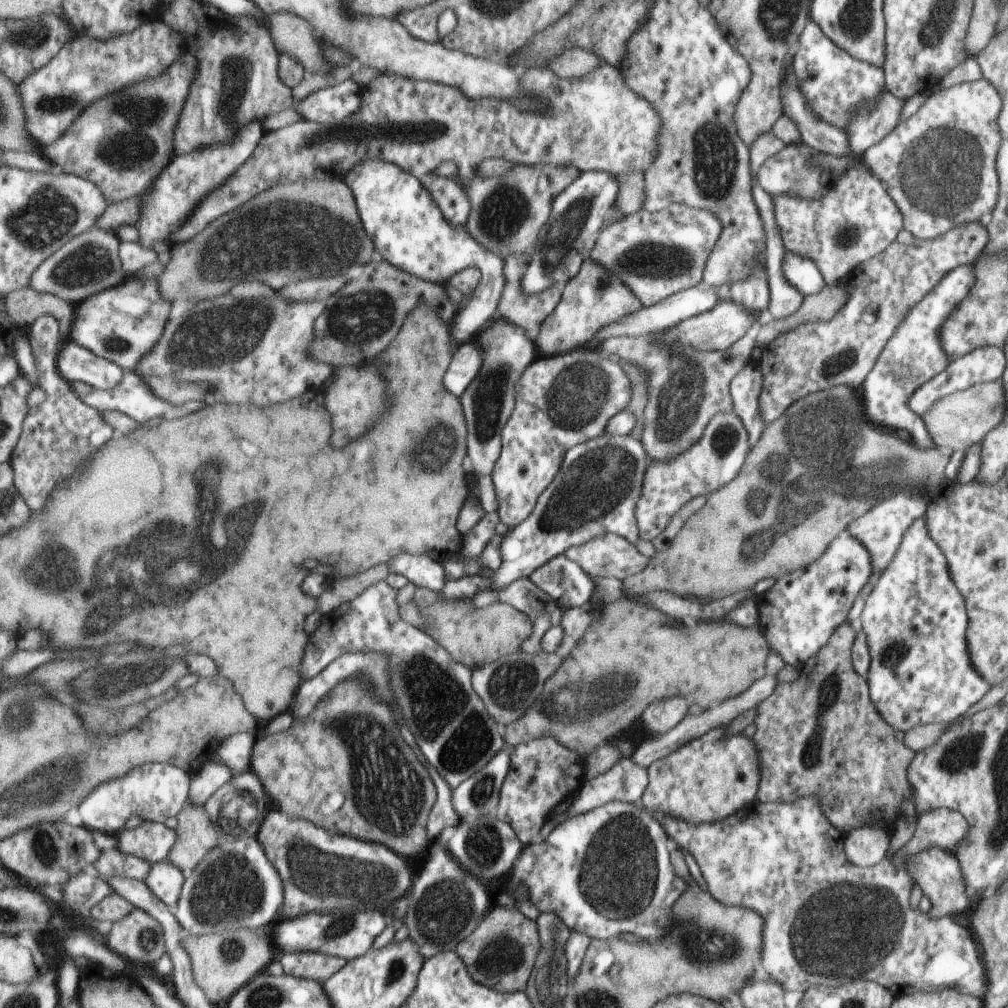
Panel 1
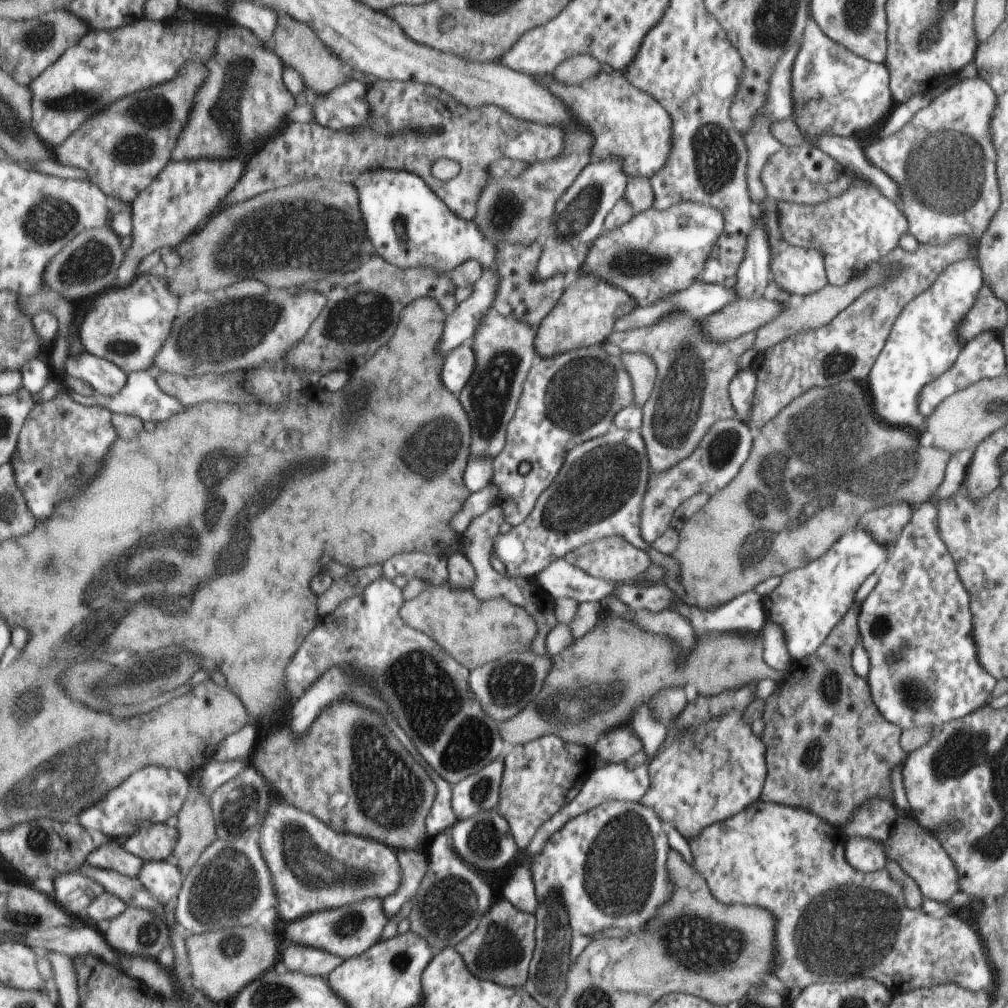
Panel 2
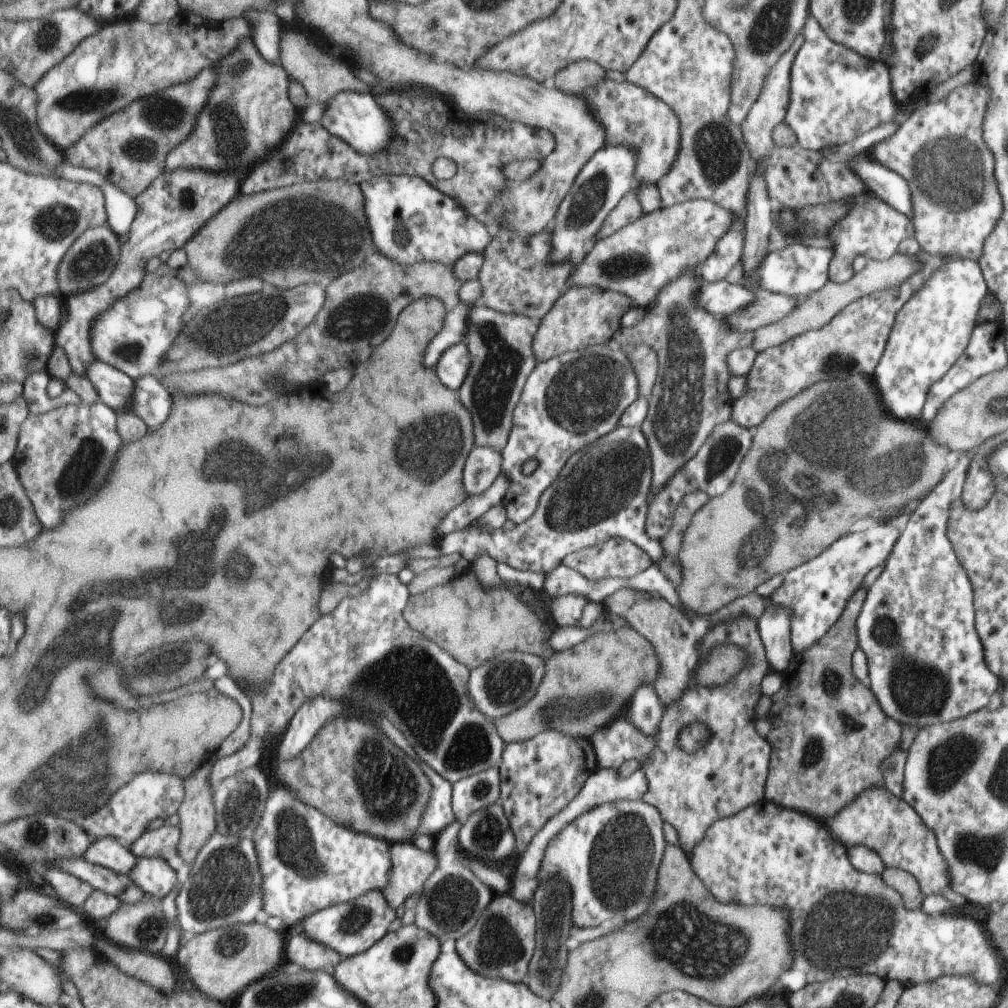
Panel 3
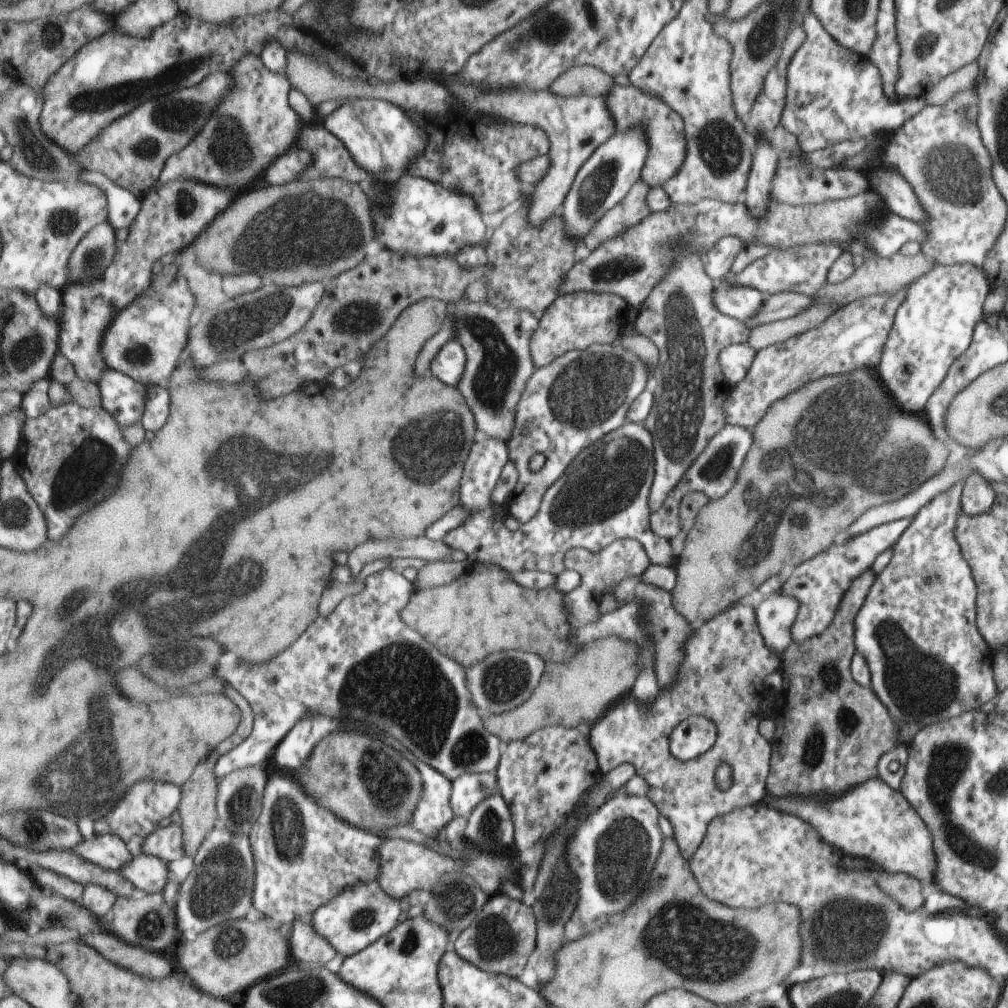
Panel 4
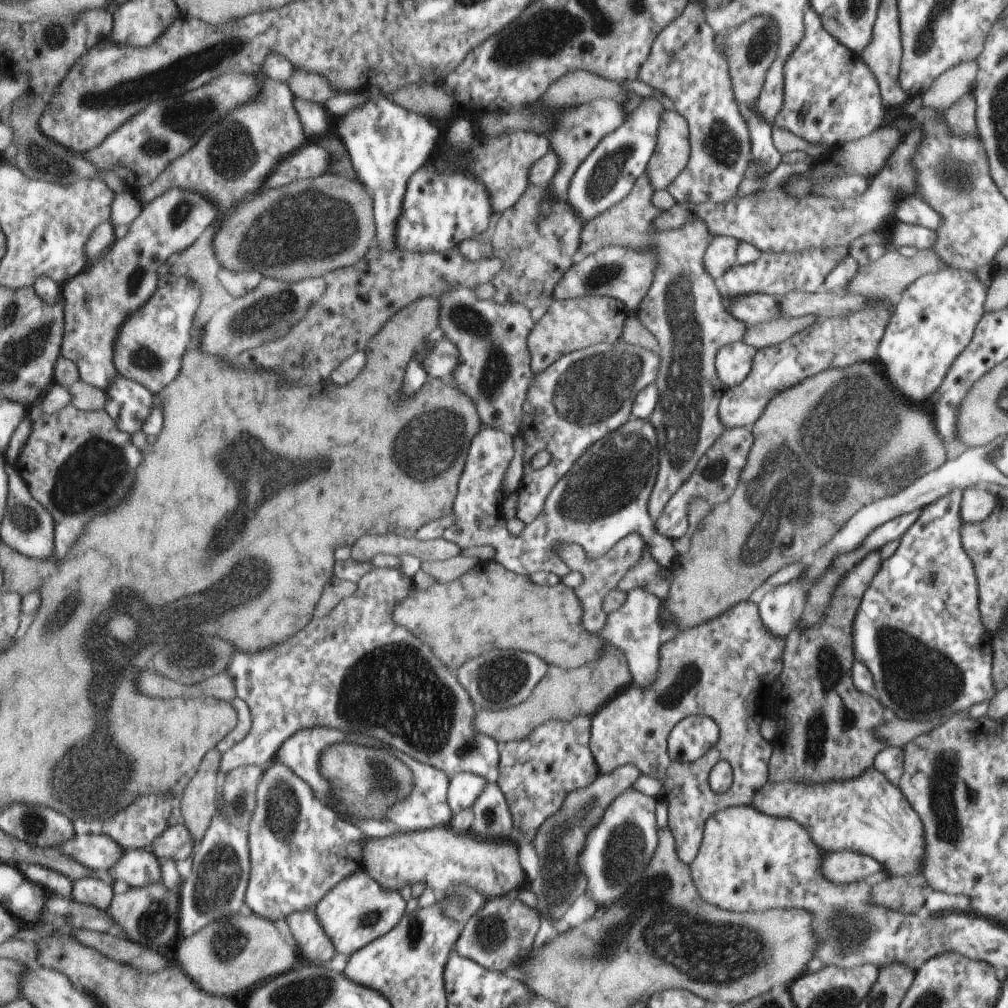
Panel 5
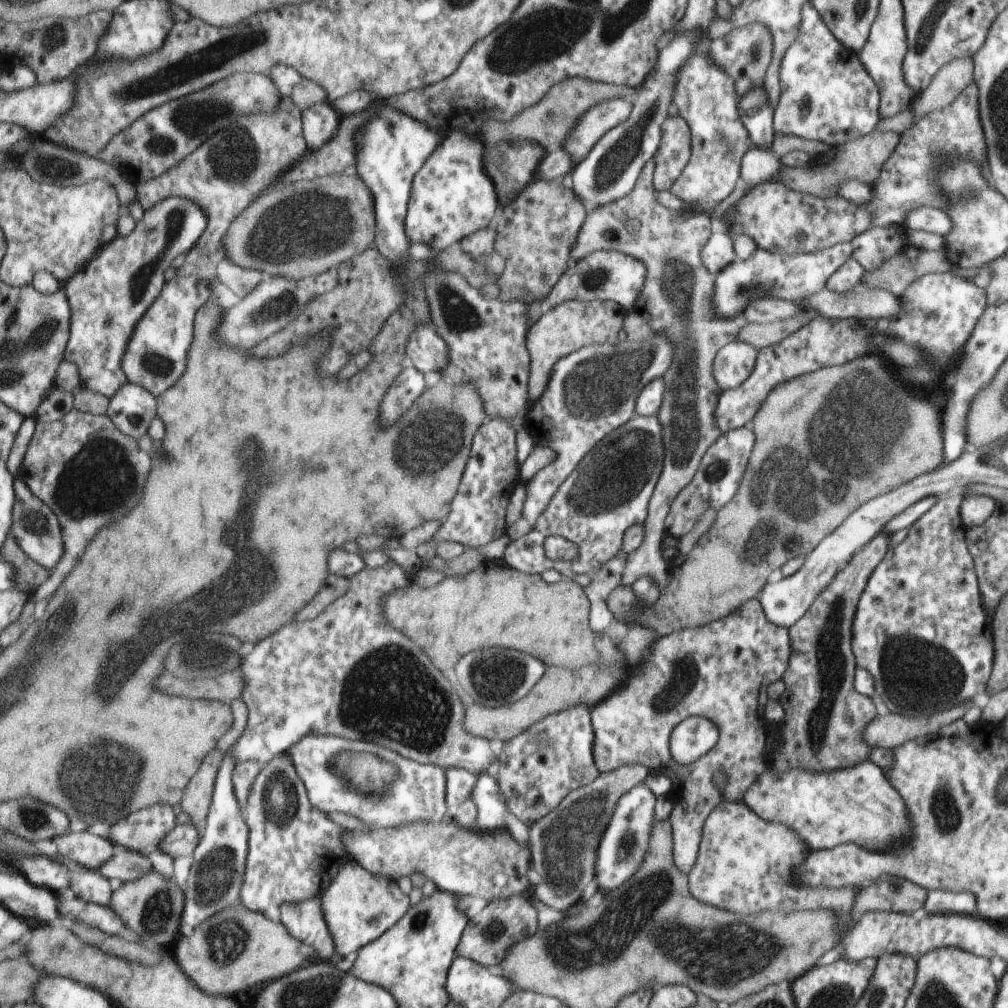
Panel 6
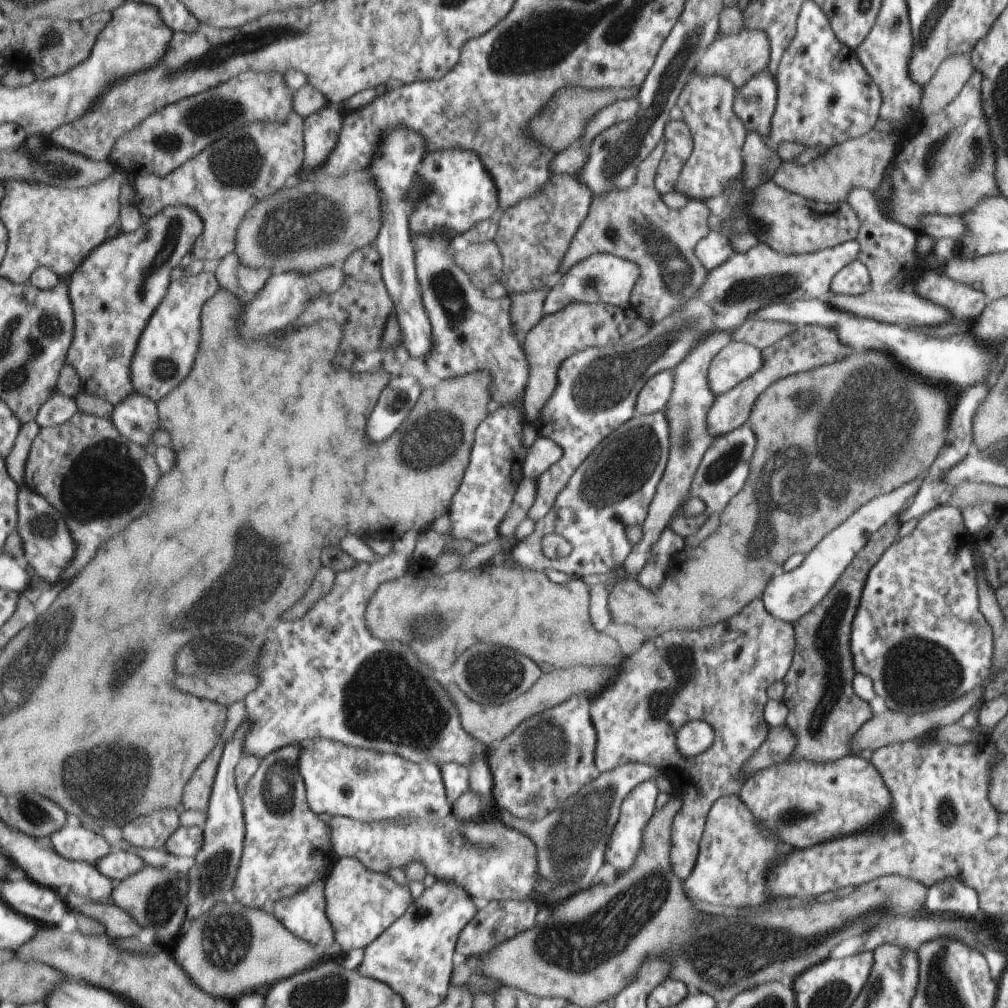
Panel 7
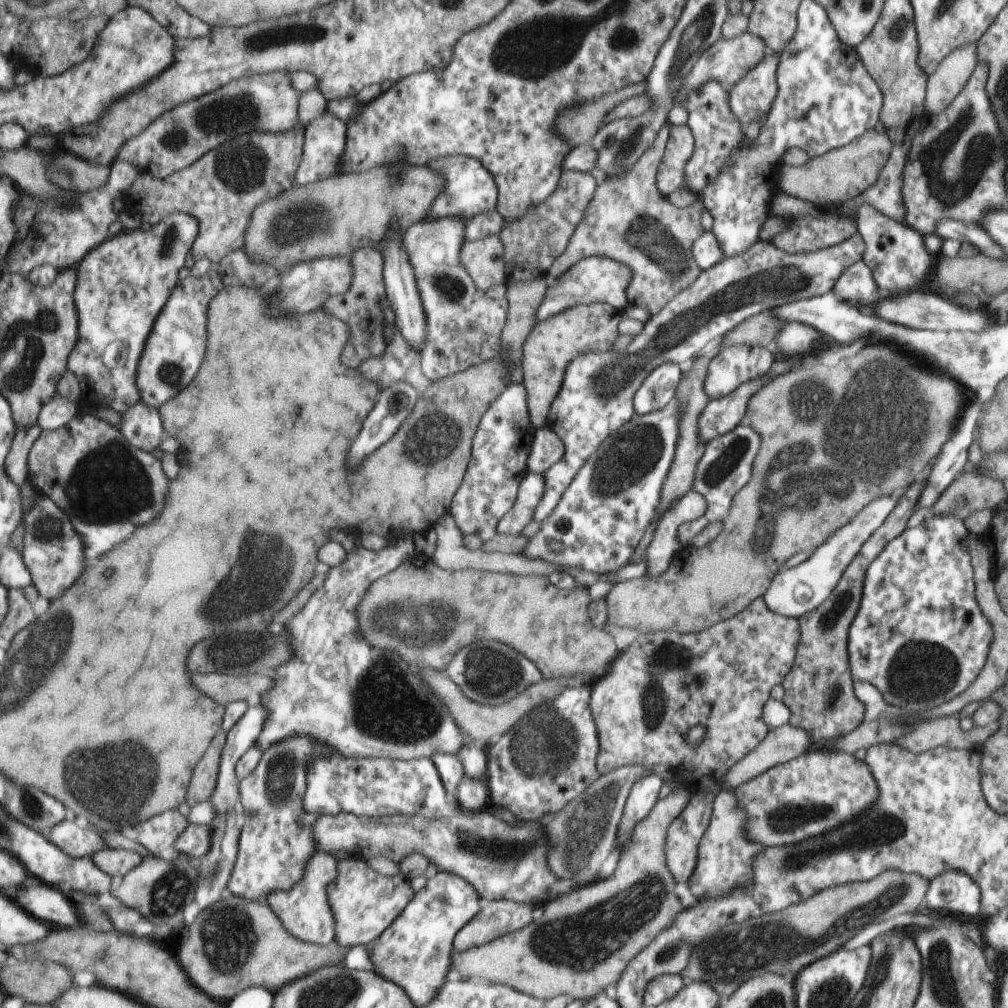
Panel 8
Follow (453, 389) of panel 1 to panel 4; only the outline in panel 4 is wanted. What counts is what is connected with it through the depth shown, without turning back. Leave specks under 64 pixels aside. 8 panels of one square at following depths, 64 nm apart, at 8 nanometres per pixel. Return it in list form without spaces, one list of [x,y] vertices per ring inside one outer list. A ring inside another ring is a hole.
[[[455,339],[447,341],[430,362],[429,372],[447,386],[455,387],[463,376],[466,358],[464,347]]]

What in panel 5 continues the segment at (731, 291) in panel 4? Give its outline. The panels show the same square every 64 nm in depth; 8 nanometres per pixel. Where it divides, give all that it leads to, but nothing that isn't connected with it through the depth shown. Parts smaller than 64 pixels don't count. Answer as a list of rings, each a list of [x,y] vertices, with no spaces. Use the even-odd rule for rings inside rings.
[[[751,293],[744,297],[733,297],[727,304],[723,302],[723,306],[733,318],[743,321],[748,328],[777,318],[776,300],[771,295]]]

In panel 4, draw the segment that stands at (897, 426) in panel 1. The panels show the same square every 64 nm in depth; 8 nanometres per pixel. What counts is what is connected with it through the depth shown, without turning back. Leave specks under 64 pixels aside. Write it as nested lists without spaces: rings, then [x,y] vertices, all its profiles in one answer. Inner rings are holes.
[[[936,263],[930,271],[907,286],[904,302],[896,309],[895,320],[885,341],[880,364],[876,366],[881,382],[889,386],[901,410],[913,414],[921,412],[936,386],[944,380],[952,362],[968,348],[975,326],[984,316],[983,306],[991,286],[980,267],[969,263],[942,265]]]

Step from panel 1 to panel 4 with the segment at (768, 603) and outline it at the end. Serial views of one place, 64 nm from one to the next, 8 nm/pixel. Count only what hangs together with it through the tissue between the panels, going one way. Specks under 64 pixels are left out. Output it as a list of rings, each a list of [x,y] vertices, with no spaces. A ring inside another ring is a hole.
[[[901,519],[877,525],[859,536],[844,538],[836,545],[821,551],[821,554],[815,558],[811,557],[807,562],[803,561],[788,569],[785,580],[777,592],[779,595],[794,598],[799,603],[798,614],[791,628],[793,643],[807,641],[828,628],[852,582],[870,568],[883,550],[891,548],[899,540],[901,533],[908,528],[909,524],[911,524],[910,519]]]

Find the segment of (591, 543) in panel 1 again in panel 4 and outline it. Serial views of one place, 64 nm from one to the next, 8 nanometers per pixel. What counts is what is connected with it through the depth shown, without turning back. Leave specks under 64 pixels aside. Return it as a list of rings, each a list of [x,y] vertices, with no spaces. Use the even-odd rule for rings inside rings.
[[[633,539],[613,541],[599,552],[591,552],[581,547],[567,551],[563,558],[564,568],[581,572],[579,586],[564,594],[564,612],[568,615],[571,628],[576,629],[596,621],[601,615],[598,612],[598,602],[601,594],[603,594],[602,588],[613,587],[625,578],[637,577],[643,573],[649,564],[647,557],[641,543]]]

